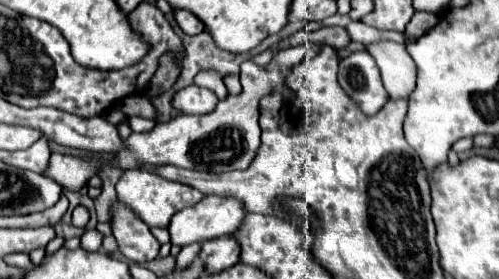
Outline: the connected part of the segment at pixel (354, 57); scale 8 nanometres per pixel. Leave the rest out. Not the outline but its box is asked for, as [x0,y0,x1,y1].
[339,51,389,113]

